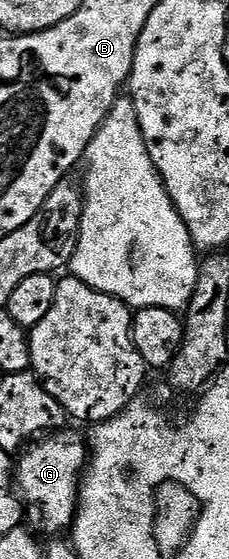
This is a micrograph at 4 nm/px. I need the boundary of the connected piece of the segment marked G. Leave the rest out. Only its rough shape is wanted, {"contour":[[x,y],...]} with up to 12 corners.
{"contour":[[76,434],[35,440],[16,489],[35,530],[73,526],[87,446]]}

